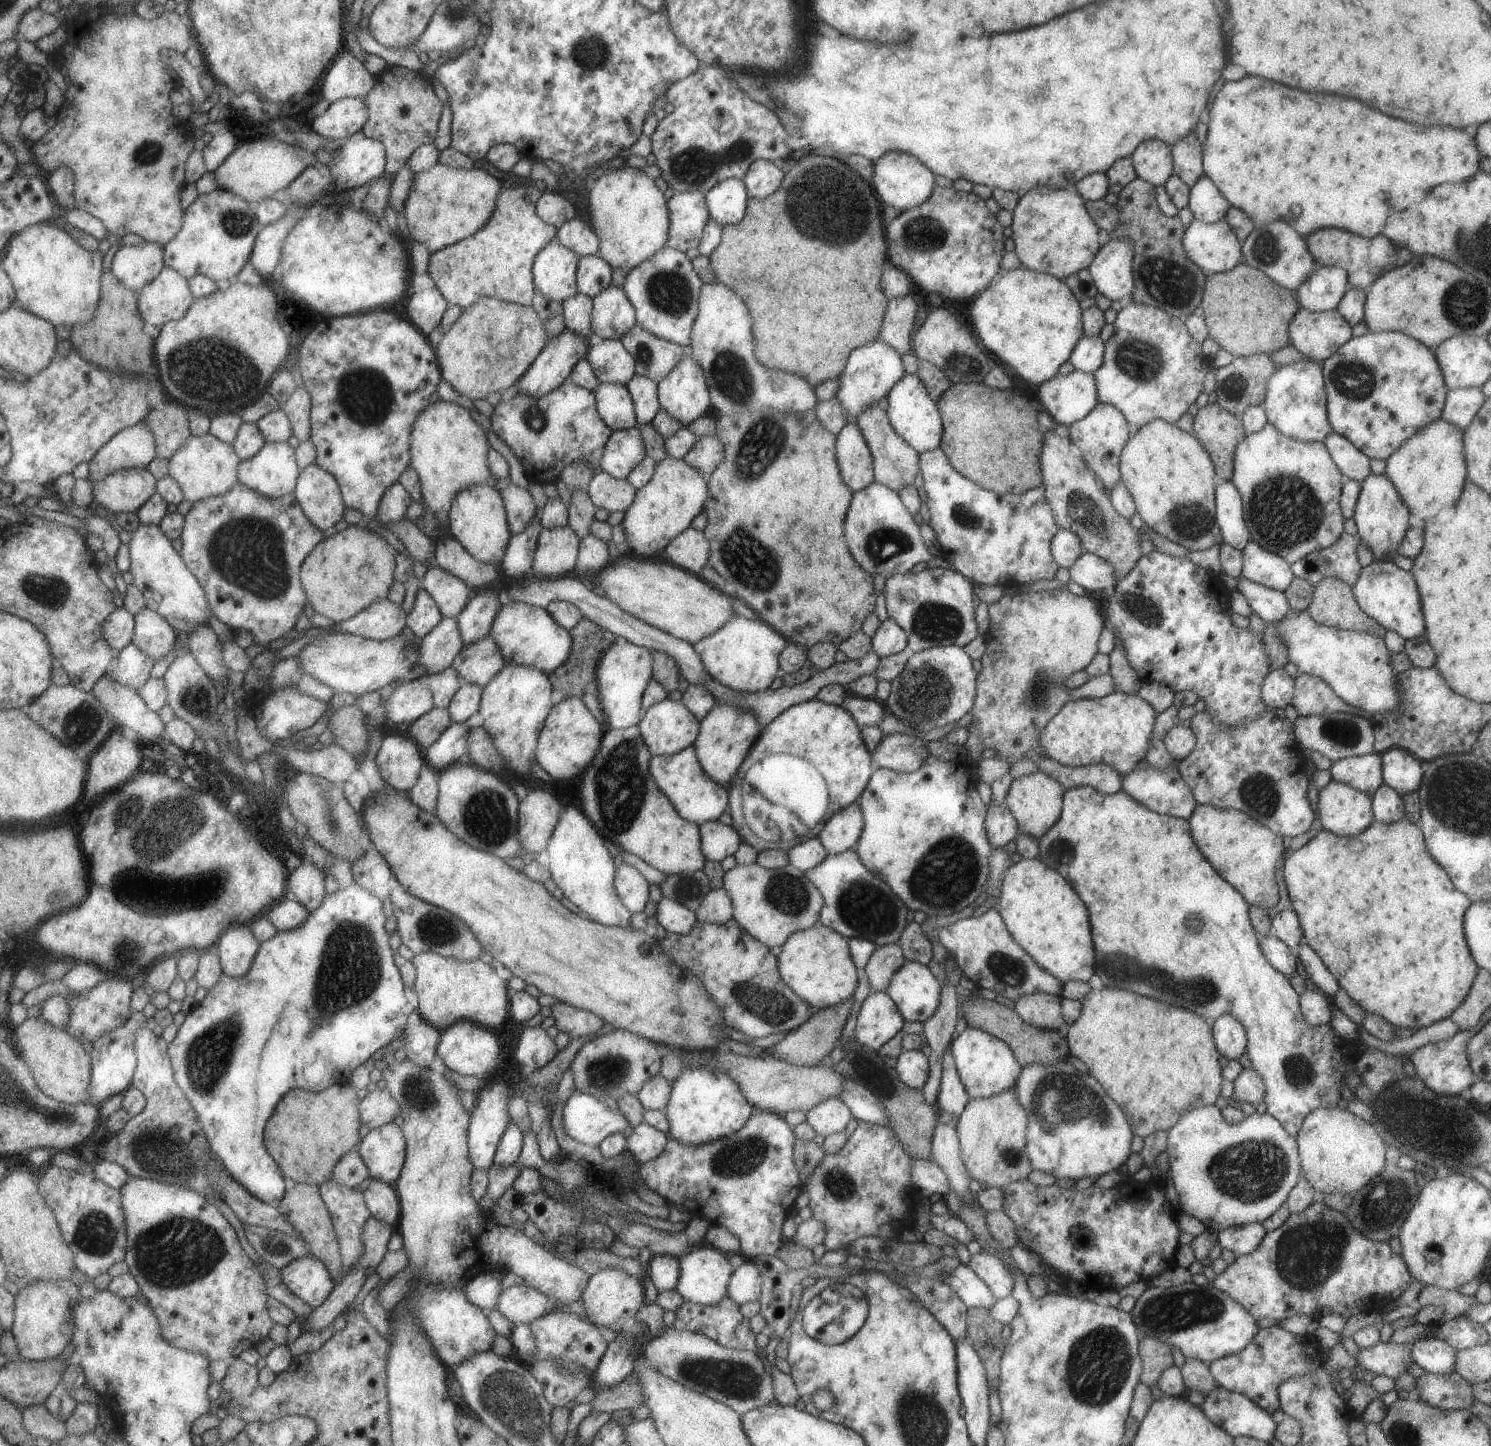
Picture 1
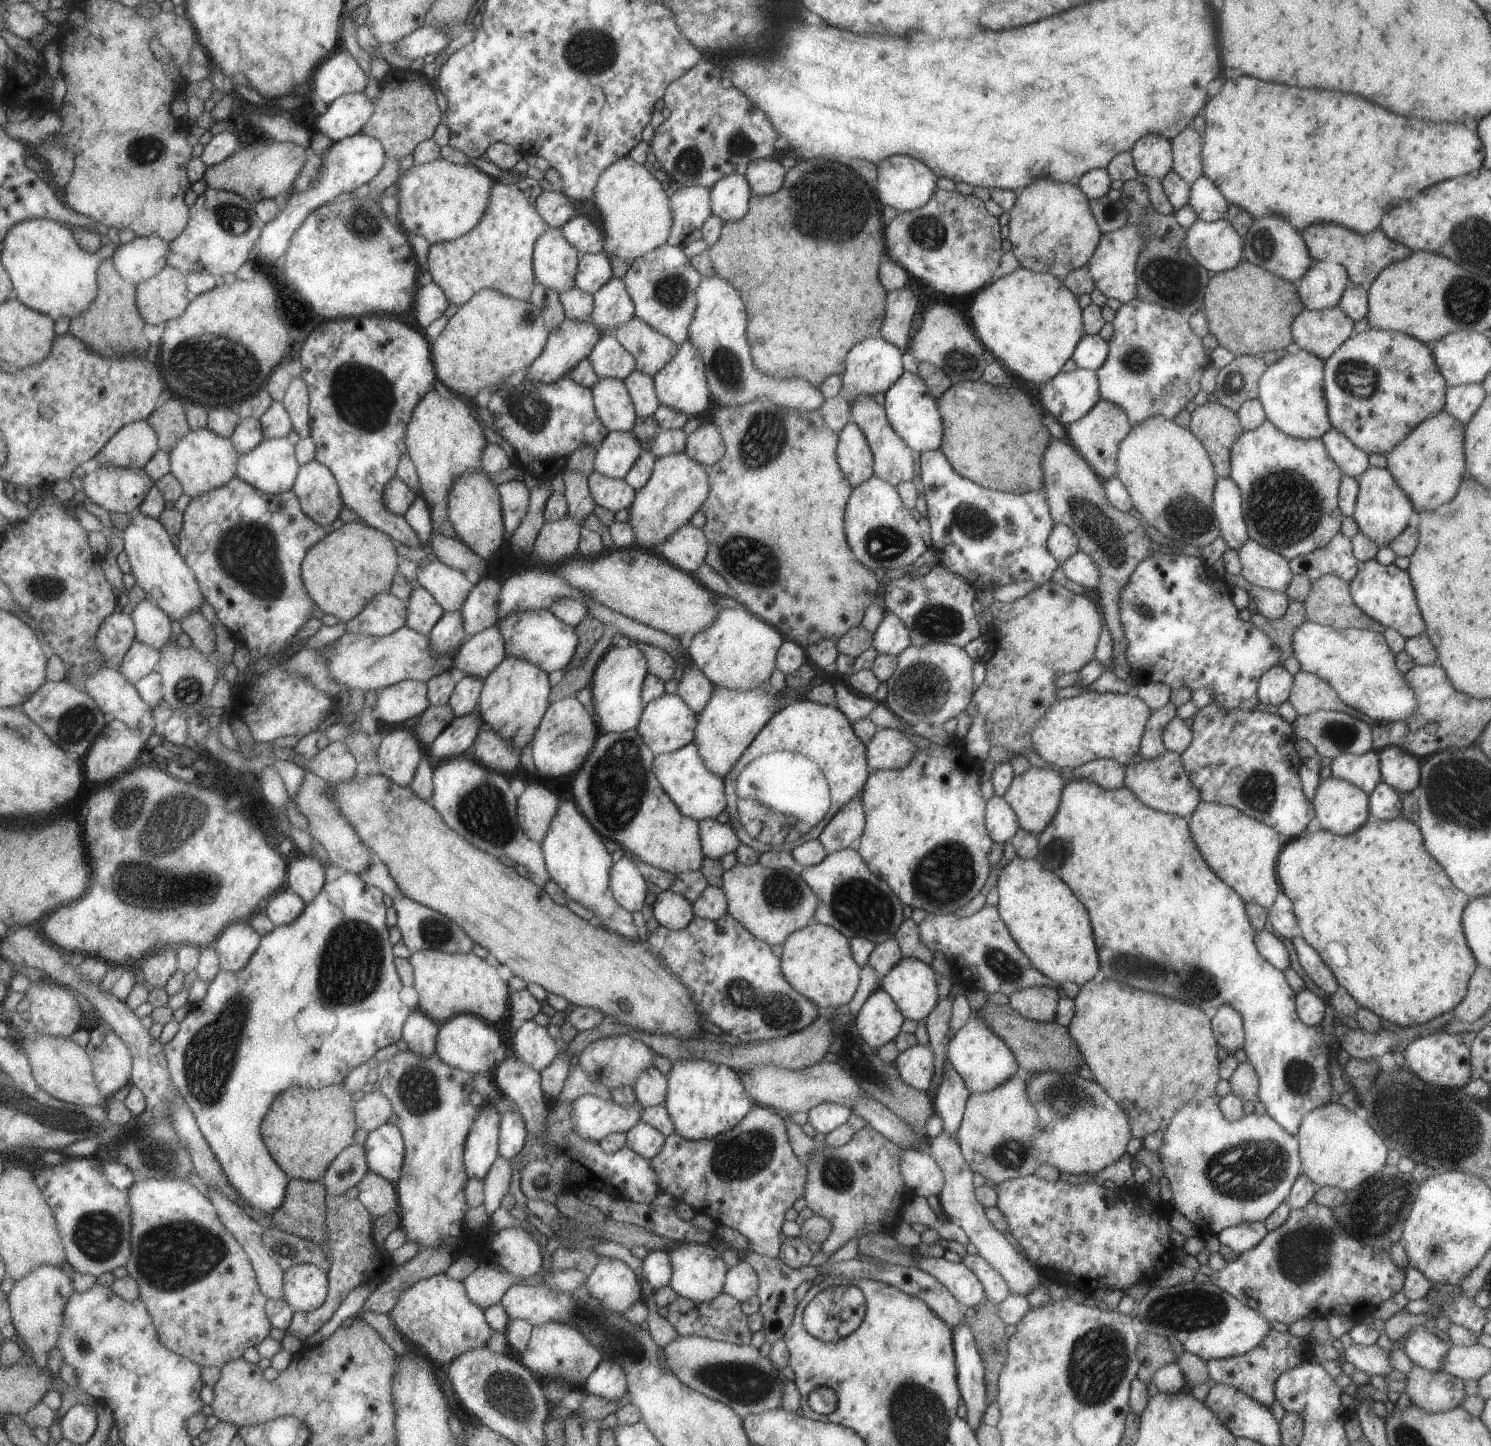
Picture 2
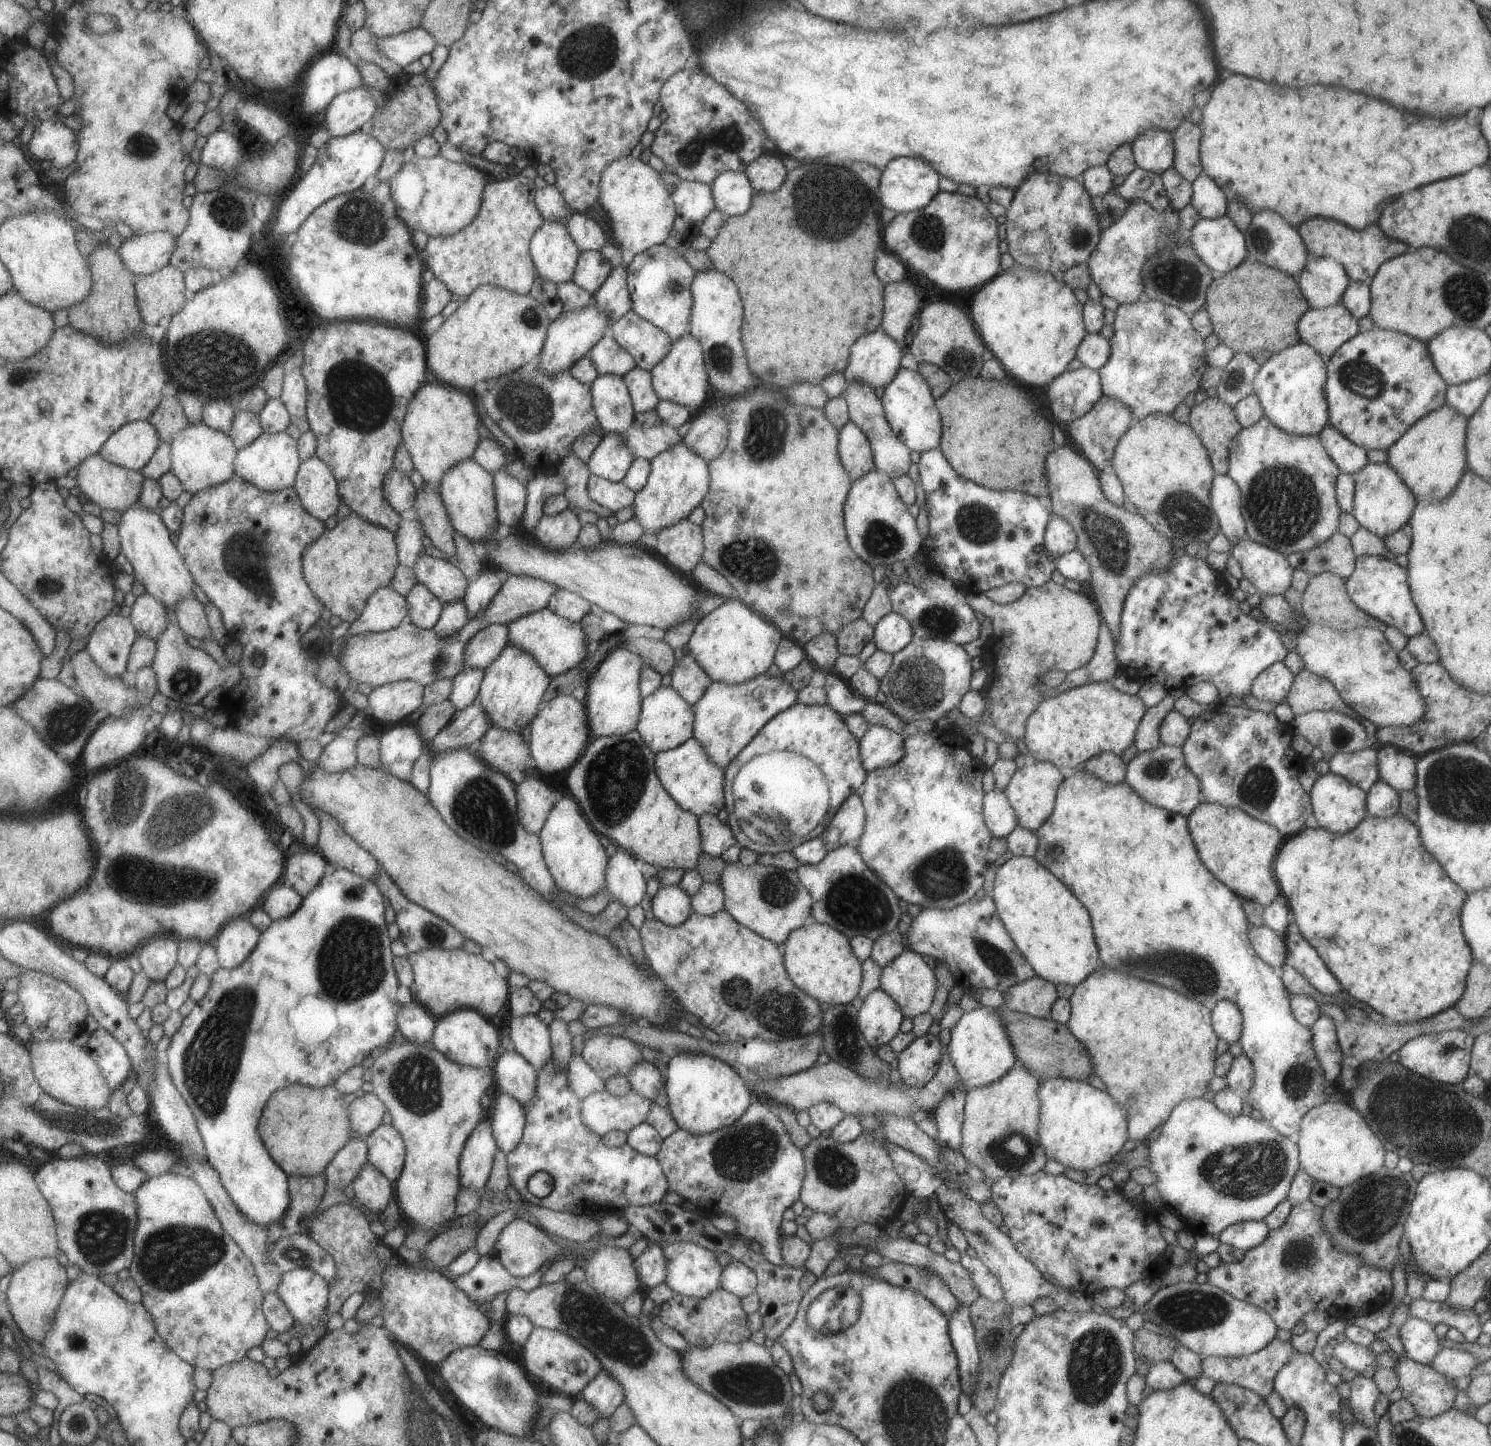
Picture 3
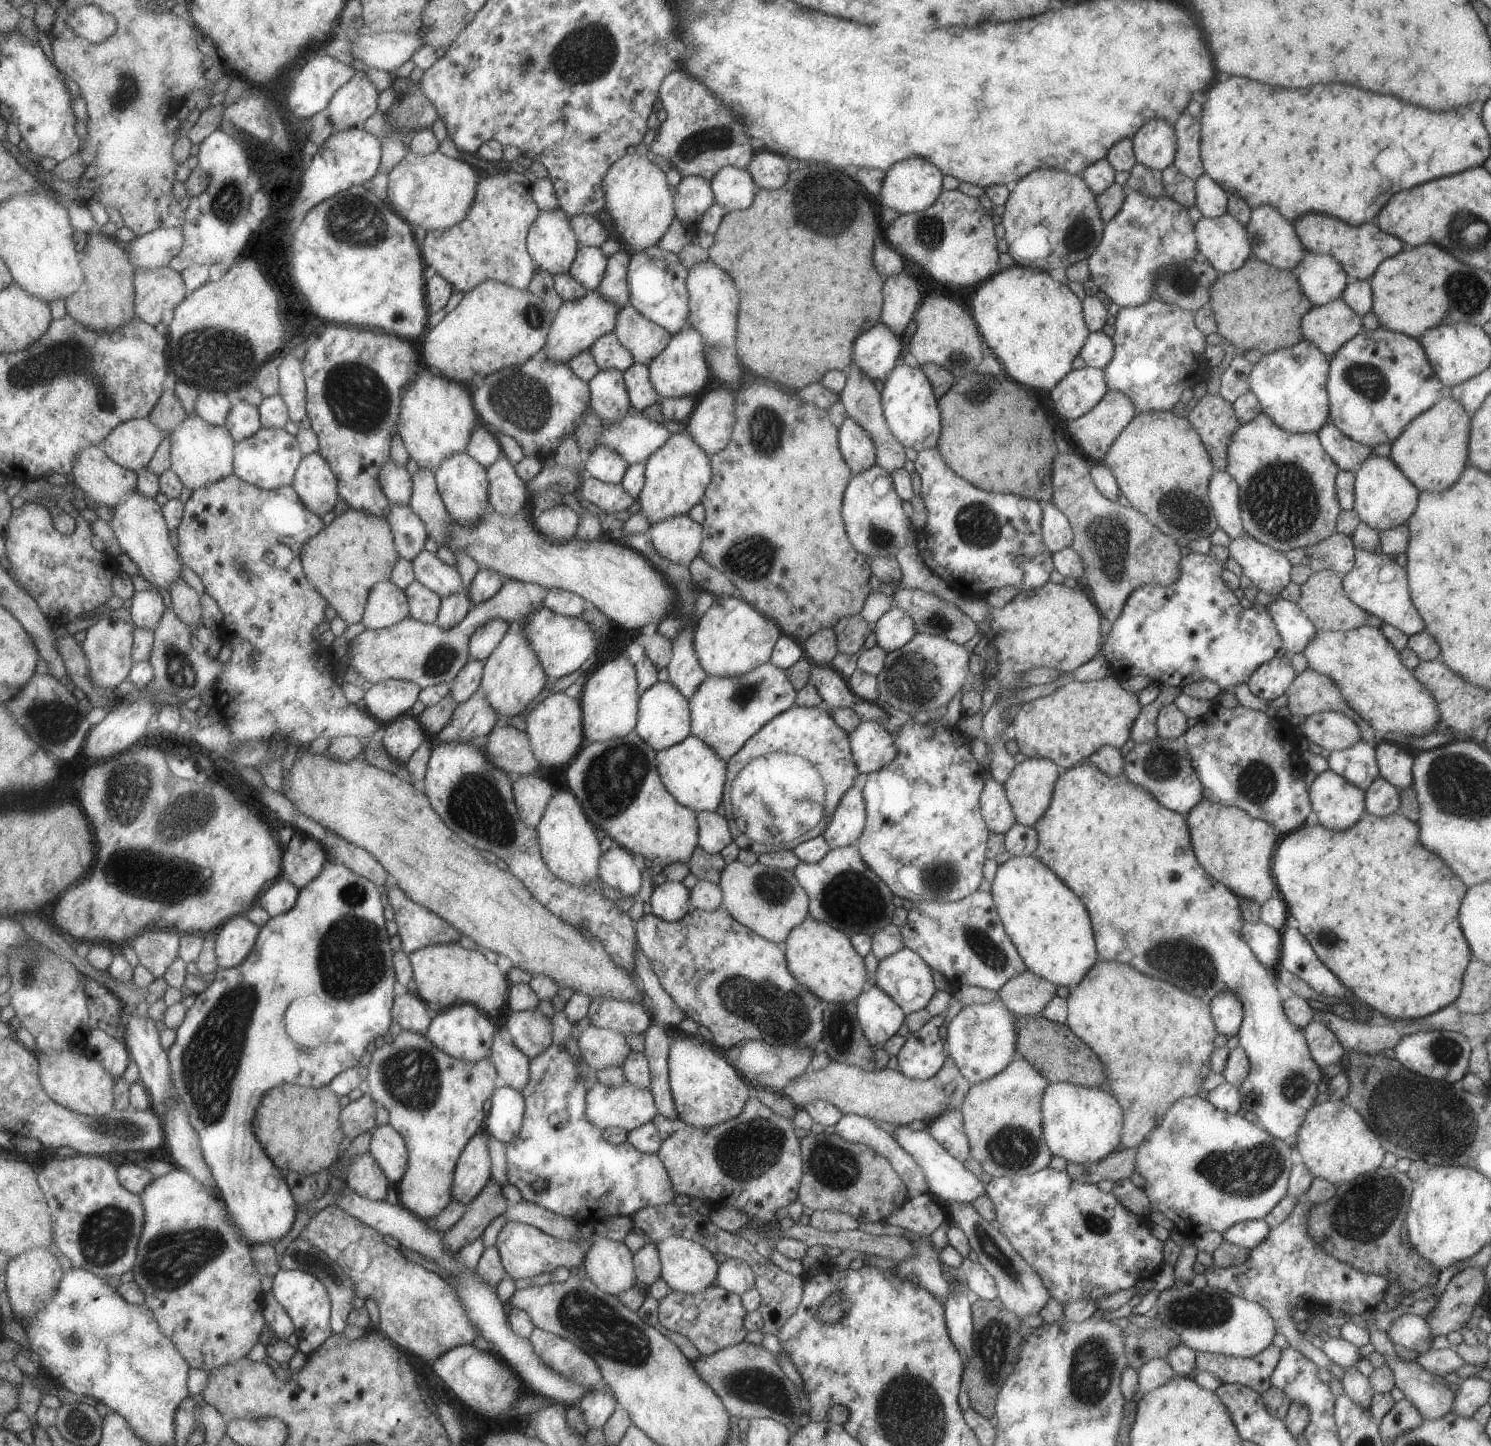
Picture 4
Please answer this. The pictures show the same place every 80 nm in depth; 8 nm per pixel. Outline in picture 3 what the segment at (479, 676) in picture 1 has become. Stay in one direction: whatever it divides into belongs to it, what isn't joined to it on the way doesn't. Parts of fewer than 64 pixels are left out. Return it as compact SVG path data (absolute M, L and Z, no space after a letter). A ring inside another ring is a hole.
M497 623L480 630L468 645L465 666L486 670L495 662L508 644L508 628Z

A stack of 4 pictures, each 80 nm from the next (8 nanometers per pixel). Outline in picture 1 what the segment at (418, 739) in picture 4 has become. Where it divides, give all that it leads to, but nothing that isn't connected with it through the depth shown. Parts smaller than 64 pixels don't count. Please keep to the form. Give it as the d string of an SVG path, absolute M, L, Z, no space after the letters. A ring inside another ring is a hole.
M405 734L383 738L376 762L385 784L397 791L411 792L426 763L423 762L422 750L413 737Z

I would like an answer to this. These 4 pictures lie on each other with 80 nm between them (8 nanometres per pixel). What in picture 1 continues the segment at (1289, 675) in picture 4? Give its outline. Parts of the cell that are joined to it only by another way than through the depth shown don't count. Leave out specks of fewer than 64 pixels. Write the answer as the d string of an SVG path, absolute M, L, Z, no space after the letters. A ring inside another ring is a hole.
M1283 669L1270 670L1260 684L1260 695L1267 710L1281 713L1292 701L1294 680Z

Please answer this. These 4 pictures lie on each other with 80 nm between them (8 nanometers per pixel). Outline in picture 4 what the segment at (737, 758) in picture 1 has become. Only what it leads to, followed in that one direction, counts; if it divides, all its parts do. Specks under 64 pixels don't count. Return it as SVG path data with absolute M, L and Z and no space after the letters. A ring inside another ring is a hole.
M769 661L739 676L705 676L688 701L690 734L727 761L759 728L794 706L795 694L784 672Z

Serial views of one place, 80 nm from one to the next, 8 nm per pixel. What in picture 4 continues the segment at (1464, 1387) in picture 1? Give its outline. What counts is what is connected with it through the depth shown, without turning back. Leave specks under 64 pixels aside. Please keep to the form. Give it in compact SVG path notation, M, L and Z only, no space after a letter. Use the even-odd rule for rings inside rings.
M1366 1321L1366 1326L1364 1327L1369 1334L1370 1342L1375 1348L1375 1352L1379 1353L1385 1359L1385 1363L1389 1366L1393 1376L1393 1384L1402 1394L1404 1399L1409 1400L1417 1412L1421 1414L1423 1420L1439 1420L1443 1418L1447 1412L1451 1411L1451 1406L1453 1405L1454 1398L1454 1388L1443 1380L1441 1376L1435 1376L1423 1368L1419 1368L1419 1364L1415 1361L1405 1361L1397 1357L1394 1352L1394 1344L1390 1342L1387 1334L1381 1332L1377 1326L1376 1322Z

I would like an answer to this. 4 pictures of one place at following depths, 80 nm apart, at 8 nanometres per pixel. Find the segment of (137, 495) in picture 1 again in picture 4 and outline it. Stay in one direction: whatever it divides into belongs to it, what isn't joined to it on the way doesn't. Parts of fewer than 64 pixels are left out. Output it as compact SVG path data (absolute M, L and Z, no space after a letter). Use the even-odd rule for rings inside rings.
M93 444L89 448L83 448L77 456L77 462L73 466L72 475L74 484L81 489L86 498L93 500L97 505L115 507L125 500L127 494L138 491L138 472L133 472L116 464L105 452L101 445Z

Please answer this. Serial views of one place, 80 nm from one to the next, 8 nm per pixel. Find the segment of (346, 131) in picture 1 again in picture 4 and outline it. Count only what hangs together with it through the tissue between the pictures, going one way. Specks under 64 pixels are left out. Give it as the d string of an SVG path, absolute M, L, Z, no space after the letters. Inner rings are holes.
M360 74L345 84L333 96L329 104L330 122L334 130L349 130L353 126L364 127L365 123L379 111L380 93Z

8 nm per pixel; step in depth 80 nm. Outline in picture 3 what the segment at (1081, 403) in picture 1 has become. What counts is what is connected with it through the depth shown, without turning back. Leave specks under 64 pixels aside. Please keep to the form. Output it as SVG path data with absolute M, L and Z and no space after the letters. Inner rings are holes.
M1083 366L1063 371L1044 389L1053 419L1061 424L1070 423L1089 412L1102 395L1099 373Z

